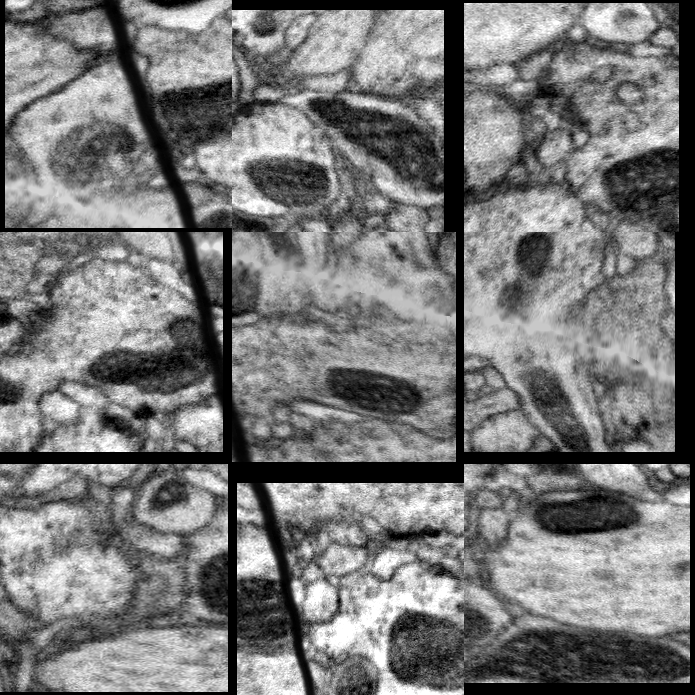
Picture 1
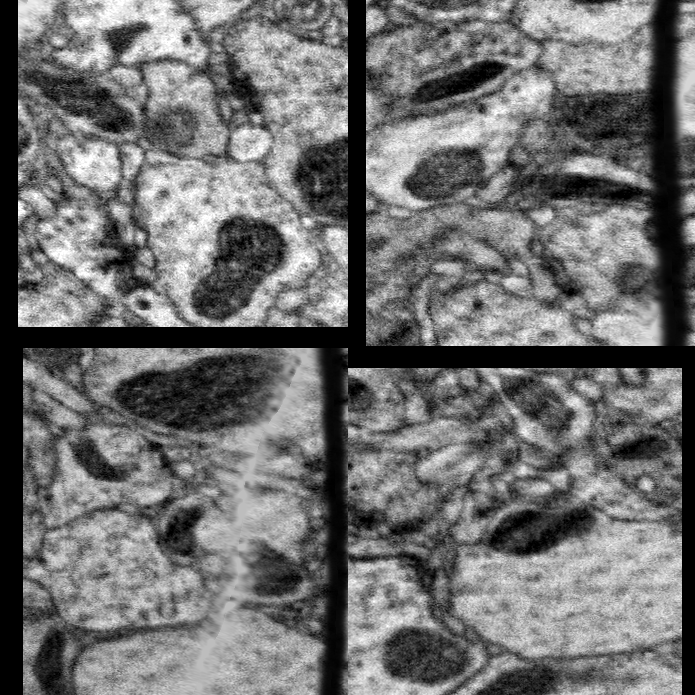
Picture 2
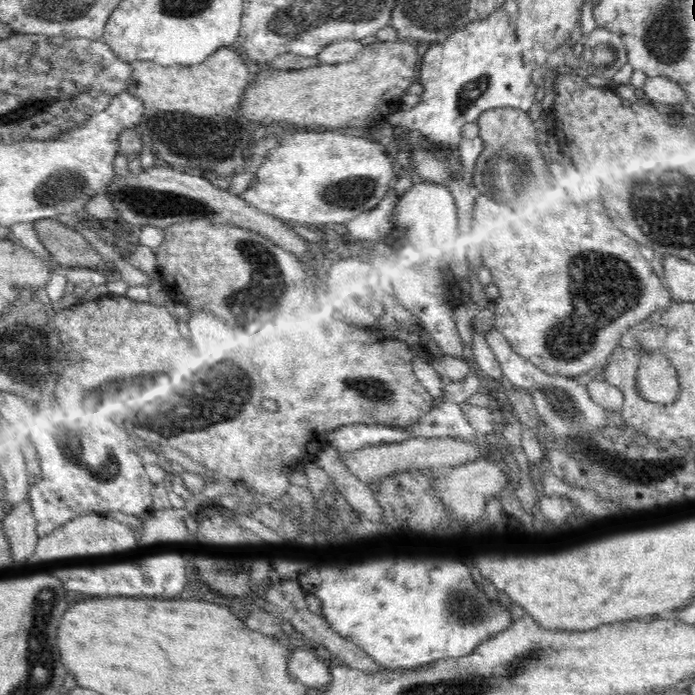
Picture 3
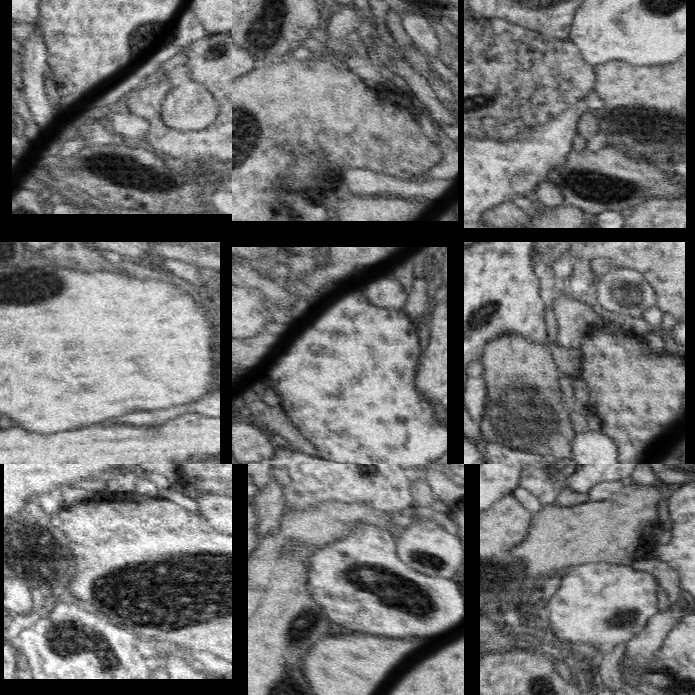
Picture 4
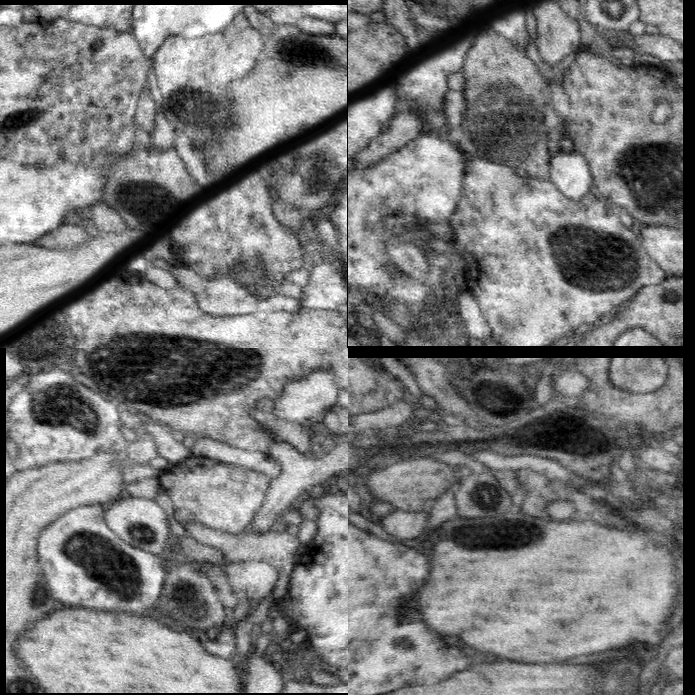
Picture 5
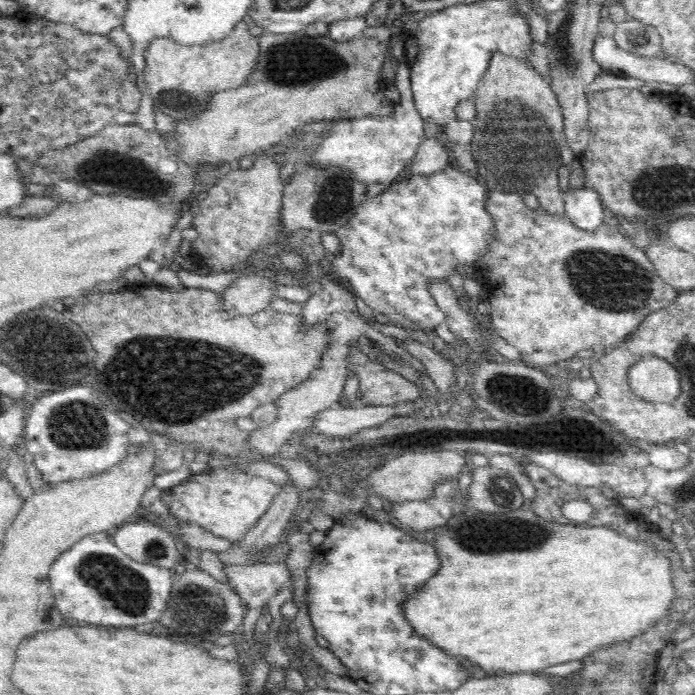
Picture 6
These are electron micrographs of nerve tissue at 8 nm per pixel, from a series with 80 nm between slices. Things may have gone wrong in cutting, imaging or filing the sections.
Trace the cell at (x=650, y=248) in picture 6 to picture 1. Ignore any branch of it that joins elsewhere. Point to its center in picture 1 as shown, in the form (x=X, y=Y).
(x=637, y=236)

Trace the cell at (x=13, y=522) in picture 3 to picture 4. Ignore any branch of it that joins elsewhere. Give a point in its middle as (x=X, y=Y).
(x=270, y=501)

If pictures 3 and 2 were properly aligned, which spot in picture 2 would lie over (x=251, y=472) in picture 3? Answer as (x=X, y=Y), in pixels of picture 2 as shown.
(x=300, y=440)

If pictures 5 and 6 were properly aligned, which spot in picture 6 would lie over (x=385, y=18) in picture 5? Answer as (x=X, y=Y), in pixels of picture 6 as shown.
(x=381, y=14)

